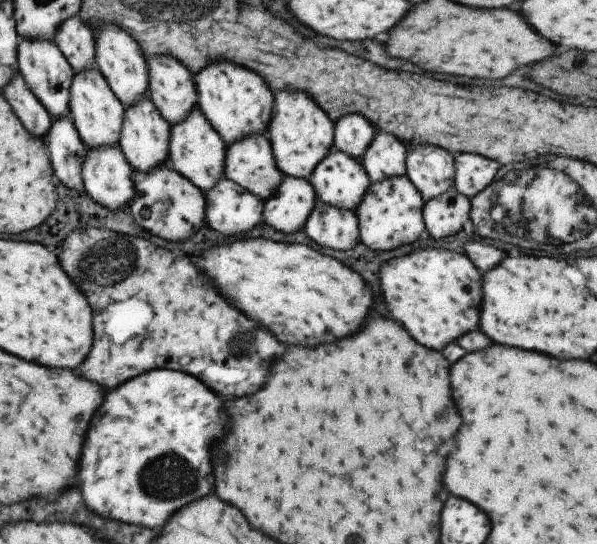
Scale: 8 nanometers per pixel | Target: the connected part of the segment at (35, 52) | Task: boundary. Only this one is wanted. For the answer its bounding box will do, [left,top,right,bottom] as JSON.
[17,38,75,119]

